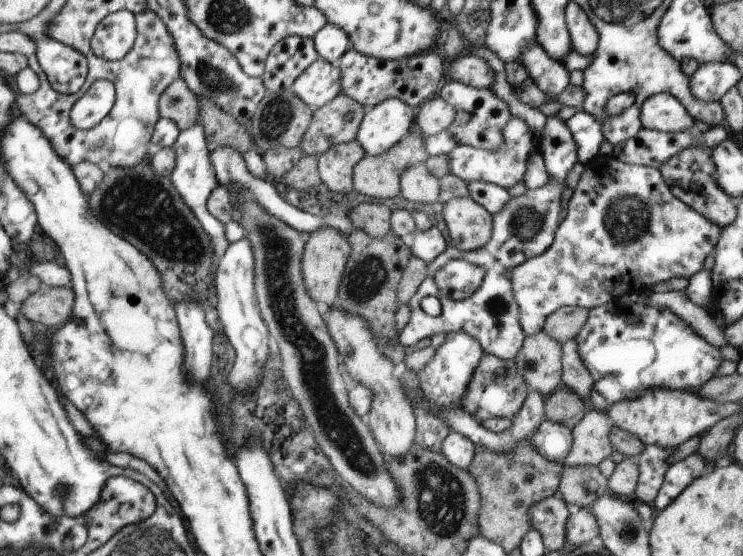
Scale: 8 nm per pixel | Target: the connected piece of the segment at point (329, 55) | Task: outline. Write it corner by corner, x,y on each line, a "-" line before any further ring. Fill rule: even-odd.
326,23
326,26
321,27
311,39
318,56
332,64
336,64
337,60
351,48
347,33
331,23

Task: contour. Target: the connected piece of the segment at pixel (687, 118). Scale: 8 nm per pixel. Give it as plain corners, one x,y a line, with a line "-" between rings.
669,93
650,96
641,106
642,129
680,133
693,127
693,118

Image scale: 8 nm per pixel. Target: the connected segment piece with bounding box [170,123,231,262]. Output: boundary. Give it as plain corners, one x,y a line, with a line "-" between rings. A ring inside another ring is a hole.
197,123
191,128
184,130
179,135
173,148
176,150
176,167
170,174
170,180
179,194
181,194
183,201
187,202
187,206
189,206
204,230
209,234
214,245
215,260
220,262
226,255
231,242
226,235
226,224
216,216
213,216
208,208
208,200
211,194
221,184
218,181
218,176
211,160
212,147
206,139
206,128
201,123

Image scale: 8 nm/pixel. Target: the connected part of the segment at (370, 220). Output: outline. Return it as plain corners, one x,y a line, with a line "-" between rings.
359,203
347,214
355,229
361,229
375,239
385,236
390,230
390,211
383,204

